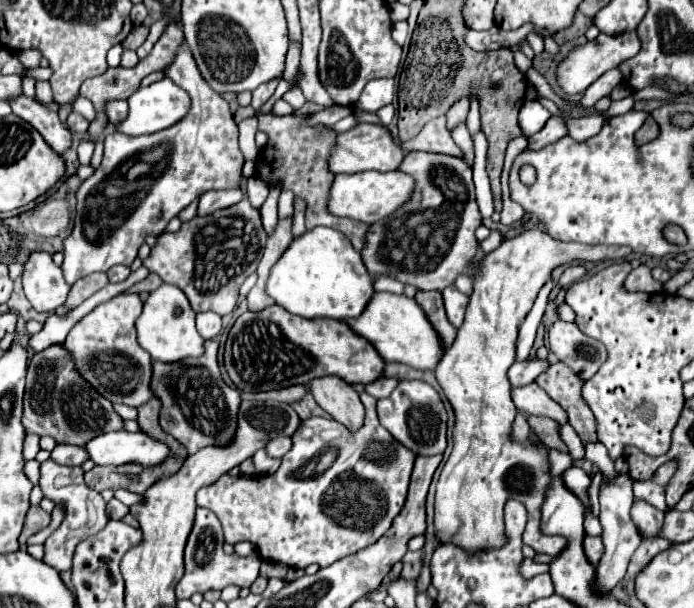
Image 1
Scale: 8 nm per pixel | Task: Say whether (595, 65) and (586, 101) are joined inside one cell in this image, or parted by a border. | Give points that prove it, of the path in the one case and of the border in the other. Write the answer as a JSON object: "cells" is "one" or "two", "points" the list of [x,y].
{"cells":"two","points":[[581,94],[584,94],[584,91],[604,73],[617,69]]}

